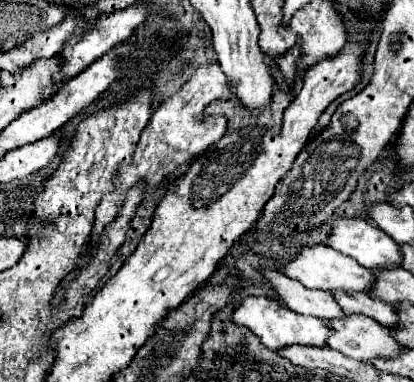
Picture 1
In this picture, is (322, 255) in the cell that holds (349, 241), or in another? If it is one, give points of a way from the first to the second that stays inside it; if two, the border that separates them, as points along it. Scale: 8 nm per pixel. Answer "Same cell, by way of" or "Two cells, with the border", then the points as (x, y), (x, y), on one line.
Two cells, with the border (326, 245), (346, 256), (350, 256), (350, 258), (357, 260), (358, 264), (361, 264), (364, 268), (369, 268), (372, 272), (376, 273)

